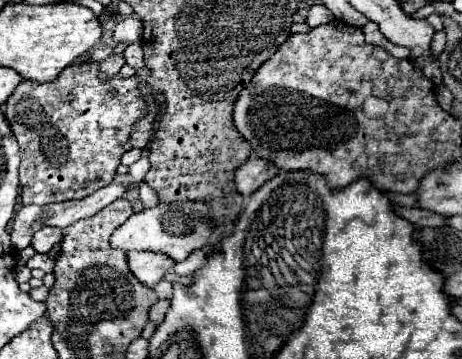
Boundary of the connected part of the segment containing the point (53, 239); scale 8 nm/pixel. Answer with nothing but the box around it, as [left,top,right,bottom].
[31,227,63,253]

